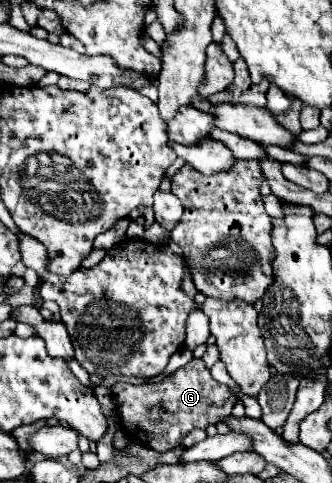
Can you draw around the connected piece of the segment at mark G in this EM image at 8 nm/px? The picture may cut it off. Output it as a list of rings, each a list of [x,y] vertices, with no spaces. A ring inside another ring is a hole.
[[[193,358],[187,366],[179,368],[175,374],[171,374],[155,384],[145,384],[145,386],[113,384],[111,398],[115,400],[123,430],[129,432],[133,440],[143,442],[157,452],[167,452],[167,450],[179,446],[183,436],[187,432],[191,432],[193,428],[206,429],[209,424],[225,420],[237,402],[237,398],[231,394],[231,390],[225,384],[219,384],[209,374],[203,360],[199,360],[199,358]],[[151,406],[163,406],[167,410],[167,414],[159,426],[151,424],[147,420]]]

